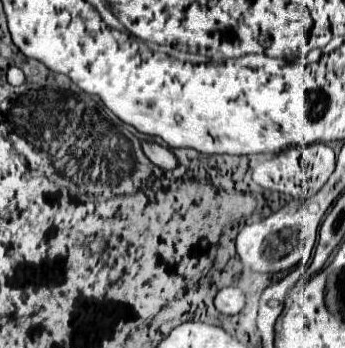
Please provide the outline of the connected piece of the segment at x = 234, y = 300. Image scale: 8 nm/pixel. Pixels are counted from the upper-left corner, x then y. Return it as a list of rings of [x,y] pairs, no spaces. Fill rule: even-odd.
[[[225,287],[217,293],[215,307],[219,313],[235,315],[245,307],[245,293],[239,287]]]

